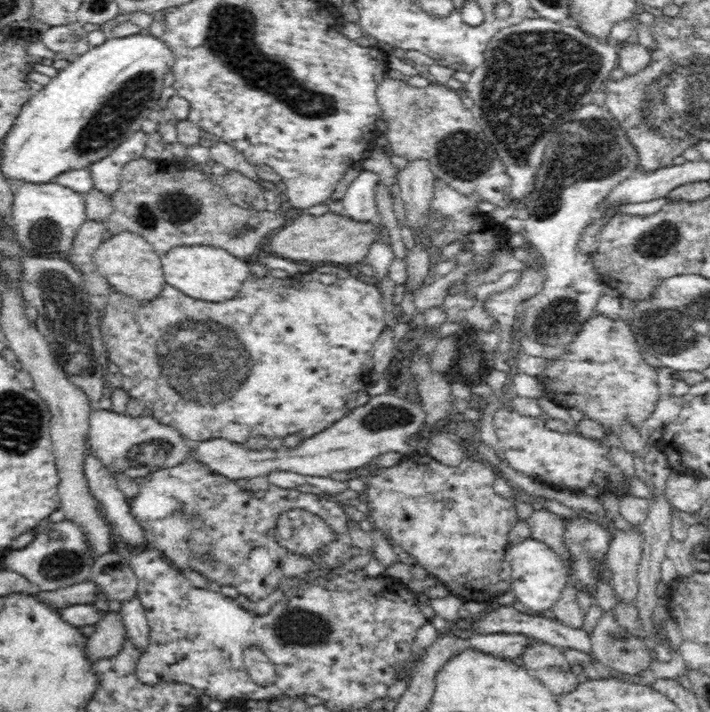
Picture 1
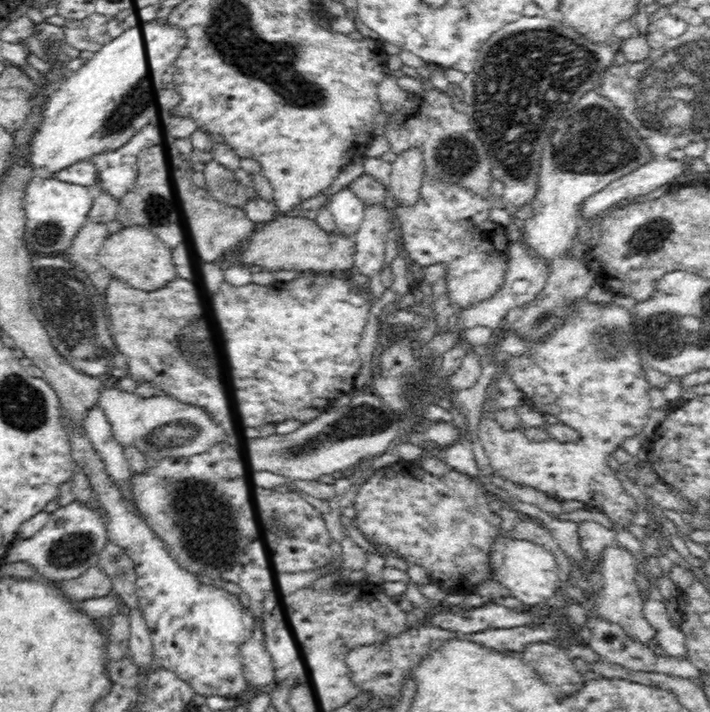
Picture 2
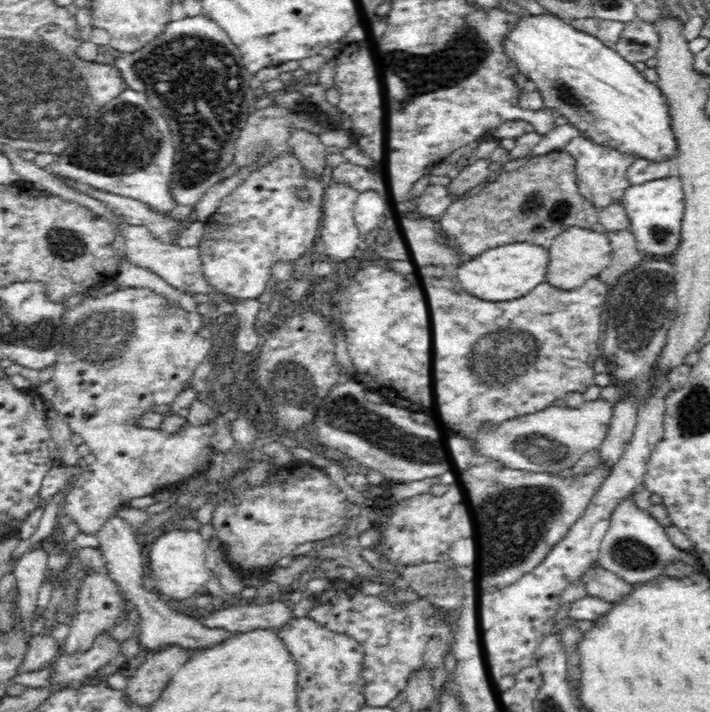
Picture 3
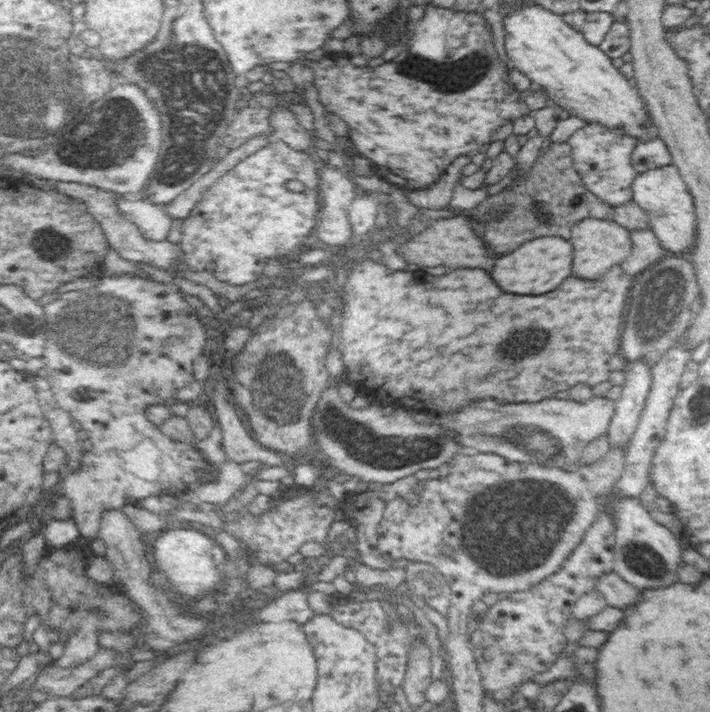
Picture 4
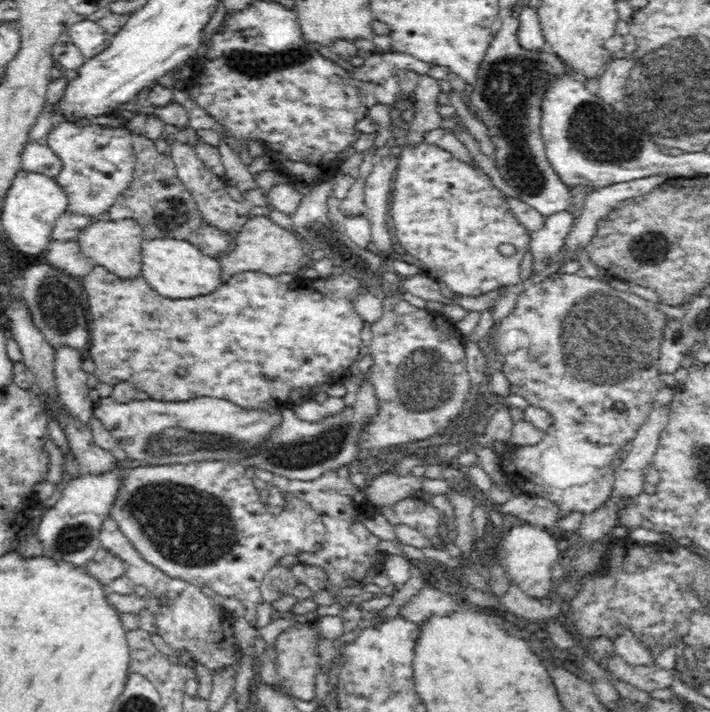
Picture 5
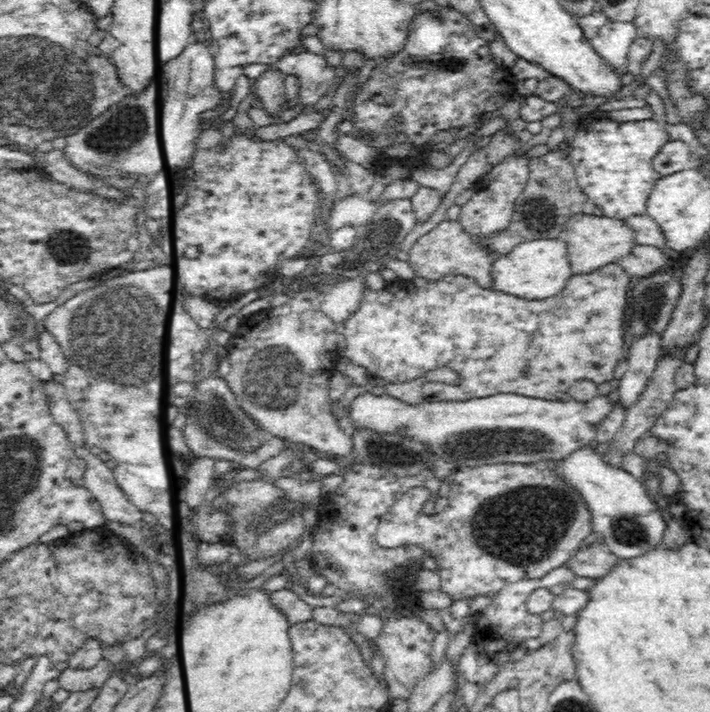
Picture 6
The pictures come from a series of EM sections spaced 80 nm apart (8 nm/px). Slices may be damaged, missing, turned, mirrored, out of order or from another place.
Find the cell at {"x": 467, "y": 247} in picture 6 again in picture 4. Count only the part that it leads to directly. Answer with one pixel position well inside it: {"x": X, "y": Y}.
{"x": 450, "y": 242}

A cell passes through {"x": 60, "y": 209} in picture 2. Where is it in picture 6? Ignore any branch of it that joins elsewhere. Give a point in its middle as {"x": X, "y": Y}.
{"x": 684, "y": 204}

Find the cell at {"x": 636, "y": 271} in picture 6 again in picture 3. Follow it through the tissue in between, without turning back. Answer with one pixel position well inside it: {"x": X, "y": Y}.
{"x": 625, "y": 255}

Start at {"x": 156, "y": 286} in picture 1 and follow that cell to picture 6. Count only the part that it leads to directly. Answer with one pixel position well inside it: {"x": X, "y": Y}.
{"x": 592, "y": 241}

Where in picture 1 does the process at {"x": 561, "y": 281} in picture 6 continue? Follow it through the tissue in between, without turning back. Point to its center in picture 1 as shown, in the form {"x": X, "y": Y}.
{"x": 204, "y": 273}

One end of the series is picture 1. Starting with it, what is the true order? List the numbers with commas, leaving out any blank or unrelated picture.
1, 2, 3, 4, 5, 6

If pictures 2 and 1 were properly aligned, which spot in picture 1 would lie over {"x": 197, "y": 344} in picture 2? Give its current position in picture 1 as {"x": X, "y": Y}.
{"x": 176, "y": 354}

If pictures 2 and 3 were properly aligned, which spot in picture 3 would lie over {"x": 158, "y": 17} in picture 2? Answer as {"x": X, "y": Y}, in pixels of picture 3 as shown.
{"x": 540, "y": 24}

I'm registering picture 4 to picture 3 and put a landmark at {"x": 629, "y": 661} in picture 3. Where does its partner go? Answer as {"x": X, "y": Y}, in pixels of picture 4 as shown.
{"x": 655, "y": 679}

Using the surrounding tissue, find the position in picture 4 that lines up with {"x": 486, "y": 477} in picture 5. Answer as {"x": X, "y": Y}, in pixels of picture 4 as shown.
{"x": 225, "y": 486}

